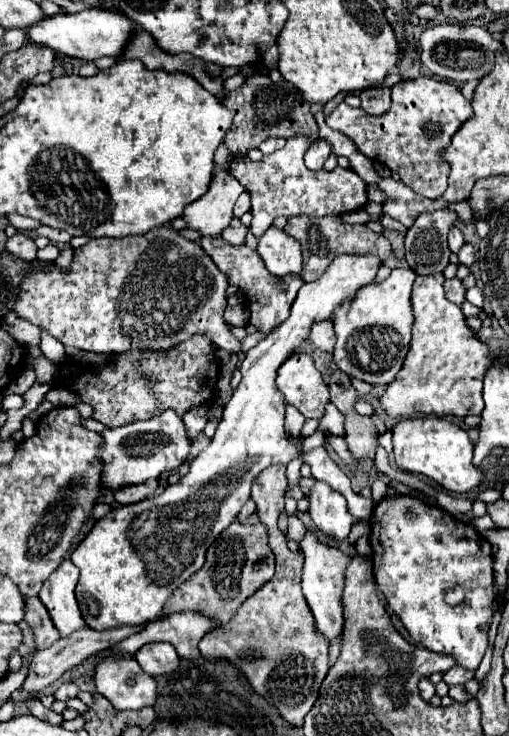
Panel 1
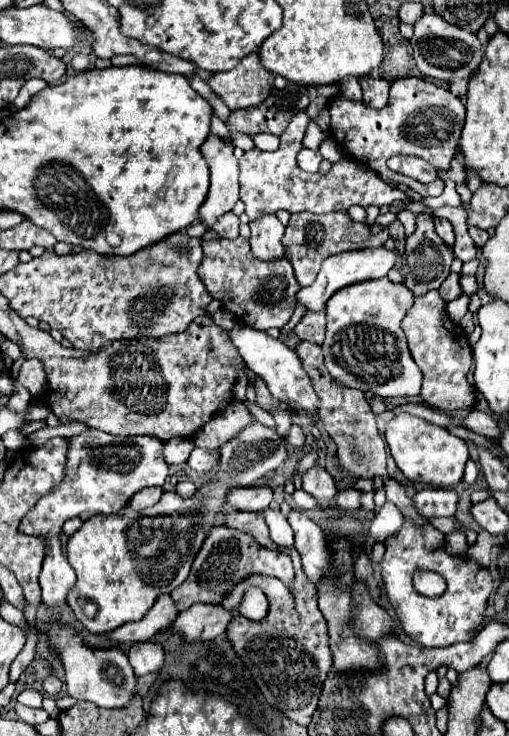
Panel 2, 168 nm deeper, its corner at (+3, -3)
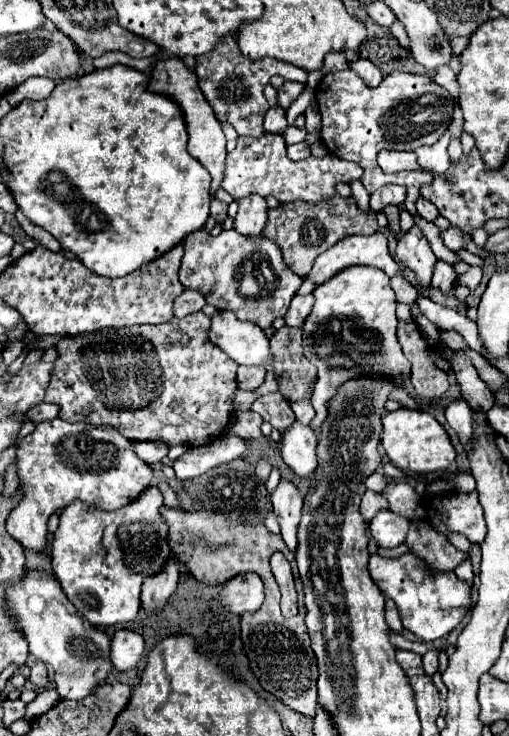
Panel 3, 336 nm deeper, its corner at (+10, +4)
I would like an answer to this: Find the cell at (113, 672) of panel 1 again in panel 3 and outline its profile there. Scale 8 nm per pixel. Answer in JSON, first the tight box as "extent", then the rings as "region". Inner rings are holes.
{"extent":[8,572,112,700],"region":[[[26,572],[24,580],[8,590],[8,606],[26,634],[30,654],[52,666],[56,674],[56,692],[66,700],[80,700],[104,684],[112,666],[112,646],[108,634],[94,628],[66,598],[54,576],[44,572]]]}

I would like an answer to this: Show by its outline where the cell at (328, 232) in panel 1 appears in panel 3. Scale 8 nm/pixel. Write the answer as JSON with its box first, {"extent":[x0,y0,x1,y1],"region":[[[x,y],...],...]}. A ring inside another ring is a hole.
{"extent":[264,196,378,276],"region":[[[334,196],[330,200],[308,204],[308,202],[286,202],[278,208],[268,212],[268,224],[264,228],[264,236],[272,242],[276,242],[282,250],[284,262],[288,268],[298,274],[306,276],[314,264],[314,258],[340,242],[346,236],[354,234],[374,234],[378,230],[376,218],[372,214],[364,214],[356,208],[354,198],[342,198]]]}

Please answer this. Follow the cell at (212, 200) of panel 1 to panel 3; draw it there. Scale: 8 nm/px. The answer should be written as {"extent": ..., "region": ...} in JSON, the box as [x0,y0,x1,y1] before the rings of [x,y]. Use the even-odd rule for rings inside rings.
{"extent":[150,56,226,198],"region":[[[170,56],[164,62],[156,62],[154,70],[152,70],[152,80],[150,80],[150,88],[170,96],[172,100],[176,100],[184,112],[184,120],[186,120],[186,128],[188,128],[188,152],[210,172],[212,176],[212,186],[210,186],[210,196],[214,198],[216,190],[222,186],[224,180],[224,170],[226,170],[226,138],[224,132],[220,128],[220,122],[212,110],[212,106],[208,106],[202,90],[198,88],[198,78],[196,74],[192,74],[184,62],[176,56]]]}

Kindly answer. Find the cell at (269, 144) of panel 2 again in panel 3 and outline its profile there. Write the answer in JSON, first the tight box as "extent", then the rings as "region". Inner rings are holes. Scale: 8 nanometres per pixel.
{"extent":[196,38,308,138],"region":[[[224,38],[210,54],[196,58],[196,74],[198,84],[214,108],[214,114],[220,122],[230,122],[240,136],[252,136],[260,138],[264,134],[264,114],[268,112],[266,98],[262,94],[264,86],[270,82],[272,76],[280,74],[286,81],[297,81],[306,84],[308,72],[300,70],[298,66],[292,66],[288,62],[280,62],[276,58],[264,58],[260,62],[252,62],[244,58],[244,54],[238,48],[236,38]]]}

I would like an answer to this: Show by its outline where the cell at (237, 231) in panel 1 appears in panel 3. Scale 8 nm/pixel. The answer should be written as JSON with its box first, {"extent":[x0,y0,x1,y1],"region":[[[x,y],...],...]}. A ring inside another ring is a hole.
{"extent":[210,200,228,222],"region":[[[212,200],[212,204],[210,204],[210,216],[216,222],[224,222],[226,216],[228,216],[228,204],[224,204],[220,200]]]}

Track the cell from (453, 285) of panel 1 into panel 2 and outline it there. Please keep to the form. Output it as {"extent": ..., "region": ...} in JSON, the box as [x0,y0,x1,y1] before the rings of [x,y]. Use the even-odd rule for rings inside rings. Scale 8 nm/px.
{"extent":[439,273,463,303],"region":[[[449,273],[449,277],[441,283],[441,287],[439,287],[439,295],[443,297],[443,301],[445,303],[449,303],[449,301],[453,301],[453,299],[457,299],[463,291],[461,291],[461,285],[459,285],[459,273]]]}

